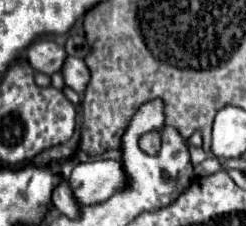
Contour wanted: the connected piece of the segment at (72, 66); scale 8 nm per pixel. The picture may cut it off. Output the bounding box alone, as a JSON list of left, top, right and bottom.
[61,57,91,95]

